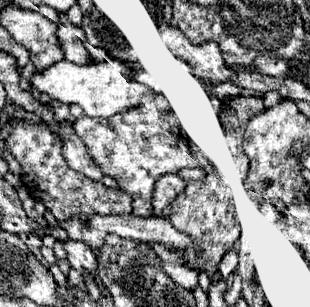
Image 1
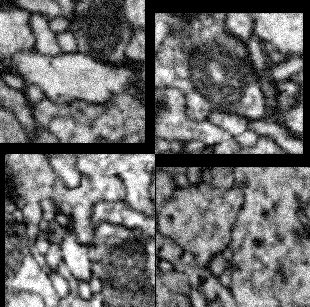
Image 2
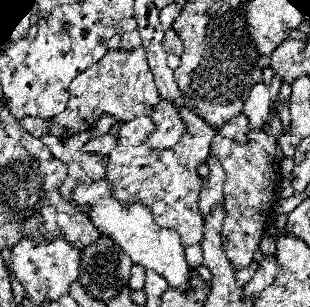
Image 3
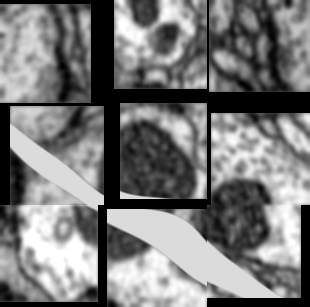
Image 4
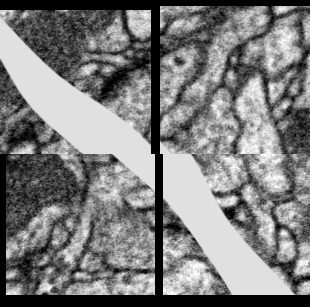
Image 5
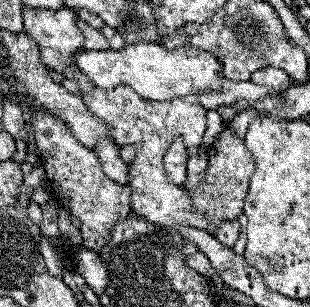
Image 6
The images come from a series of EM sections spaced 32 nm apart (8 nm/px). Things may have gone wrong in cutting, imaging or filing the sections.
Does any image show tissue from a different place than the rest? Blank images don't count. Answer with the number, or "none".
4

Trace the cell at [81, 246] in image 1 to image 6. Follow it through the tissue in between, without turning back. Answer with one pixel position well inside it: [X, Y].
[89, 265]

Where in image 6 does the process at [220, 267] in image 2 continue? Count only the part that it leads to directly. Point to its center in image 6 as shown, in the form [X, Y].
[228, 233]

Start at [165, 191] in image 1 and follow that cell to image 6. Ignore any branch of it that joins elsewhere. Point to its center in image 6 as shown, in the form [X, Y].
[176, 158]

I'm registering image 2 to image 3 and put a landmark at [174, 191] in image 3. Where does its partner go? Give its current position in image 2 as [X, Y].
[84, 134]

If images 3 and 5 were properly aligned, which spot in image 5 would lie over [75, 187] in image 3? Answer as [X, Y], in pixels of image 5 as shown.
[278, 190]

